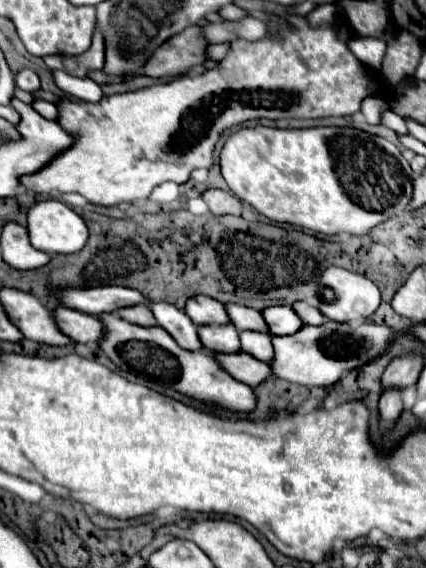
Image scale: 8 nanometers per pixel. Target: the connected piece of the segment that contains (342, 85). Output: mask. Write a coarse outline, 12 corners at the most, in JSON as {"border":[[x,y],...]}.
{"border":[[336,24],[232,42],[198,76],[62,96],[74,144],[20,178],[116,206],[212,166],[252,118],[350,116]]}

